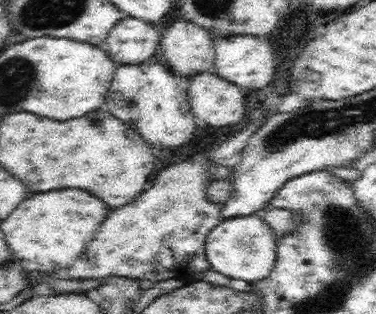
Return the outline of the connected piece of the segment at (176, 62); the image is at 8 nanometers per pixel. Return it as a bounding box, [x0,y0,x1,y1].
[159,18,216,78]

